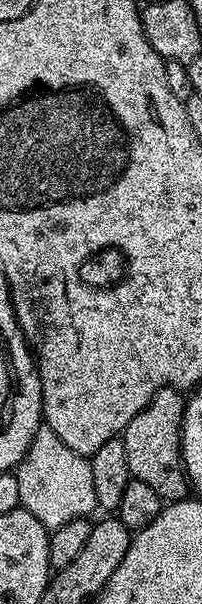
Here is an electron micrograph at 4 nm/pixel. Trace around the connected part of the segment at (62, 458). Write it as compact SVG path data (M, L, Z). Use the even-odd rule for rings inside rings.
M43 428L36 432L28 452L22 457L22 461L16 467L18 483L20 484L20 506L21 509L32 512L40 524L44 524L47 531L59 529L62 525L68 524L77 518L89 519L93 510L96 510L98 501L96 500L96 484L92 484L92 468L90 458L85 454L72 452L56 432L49 428Z

